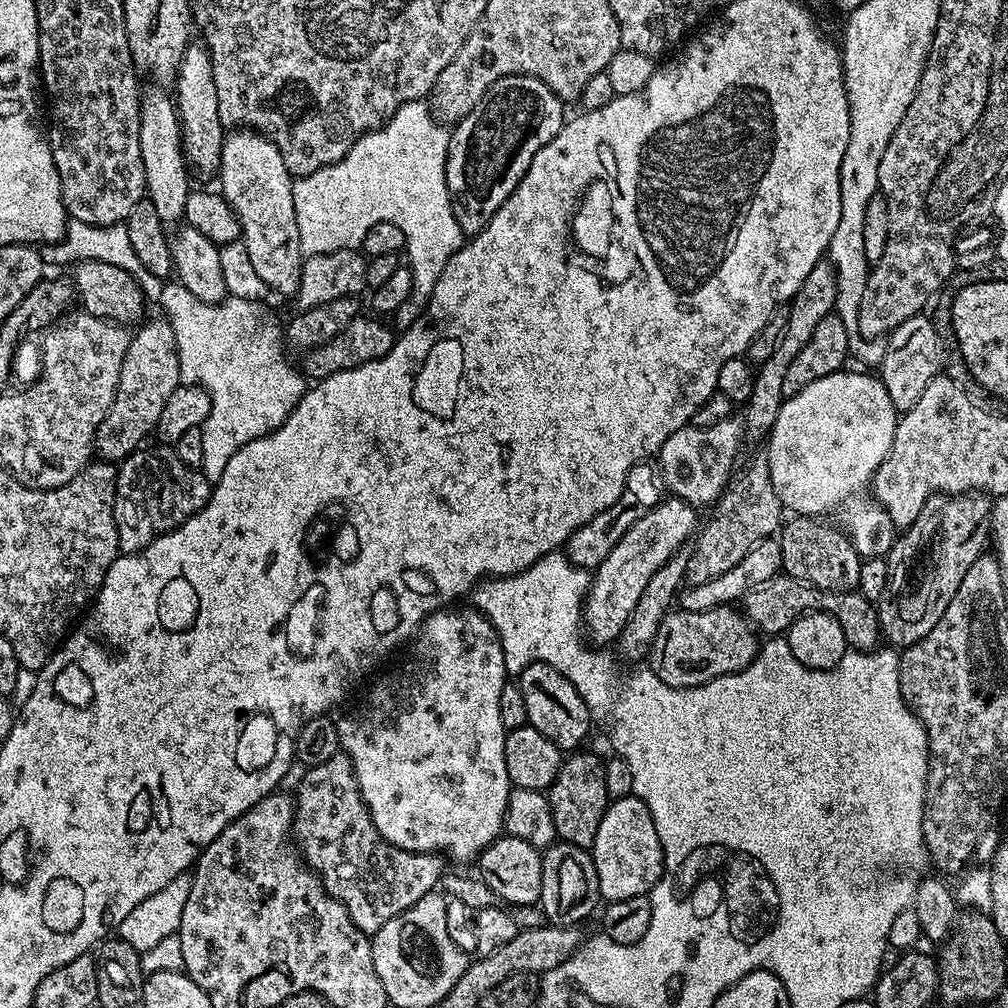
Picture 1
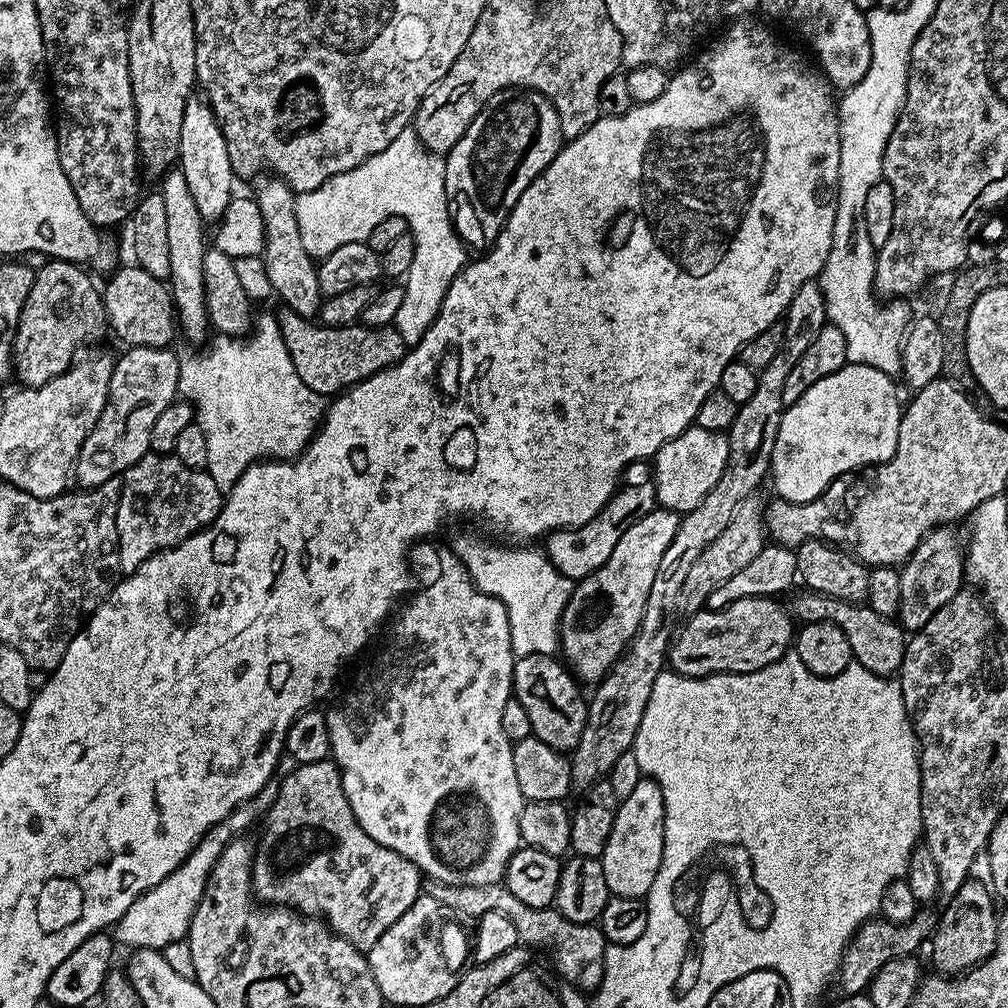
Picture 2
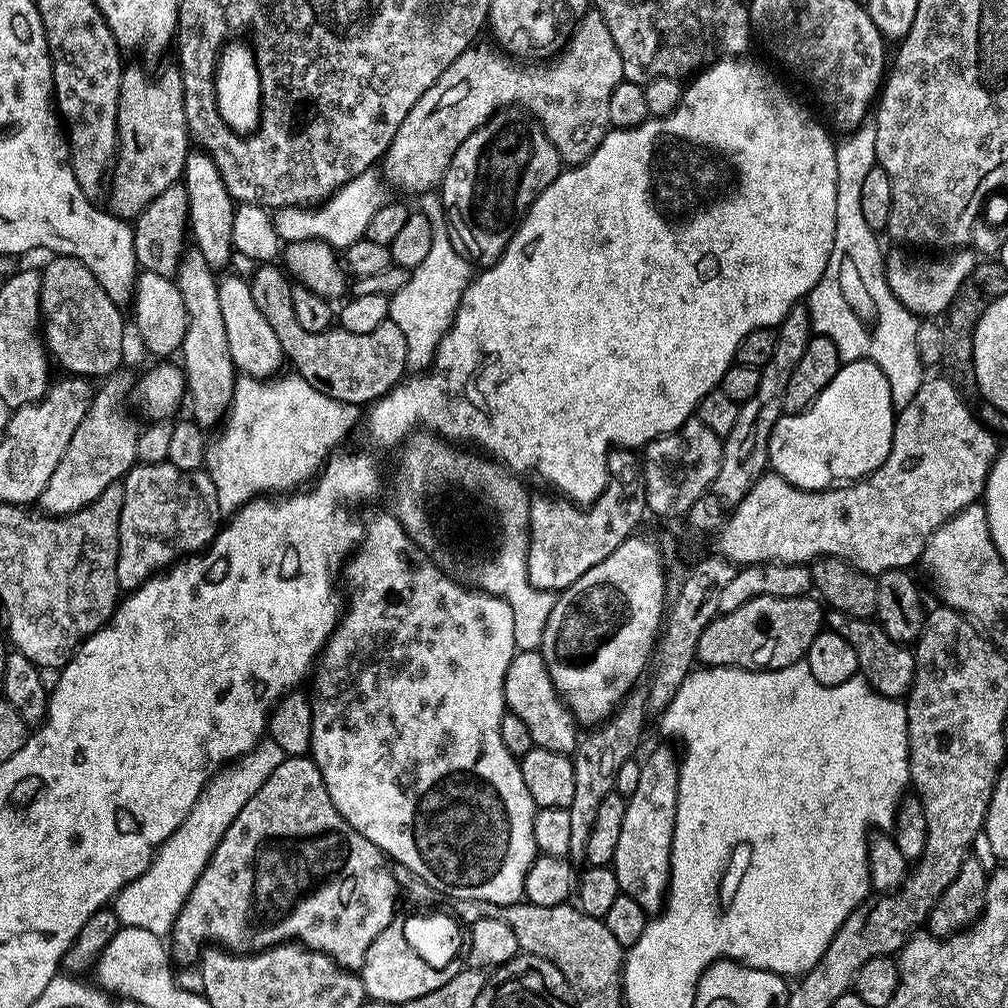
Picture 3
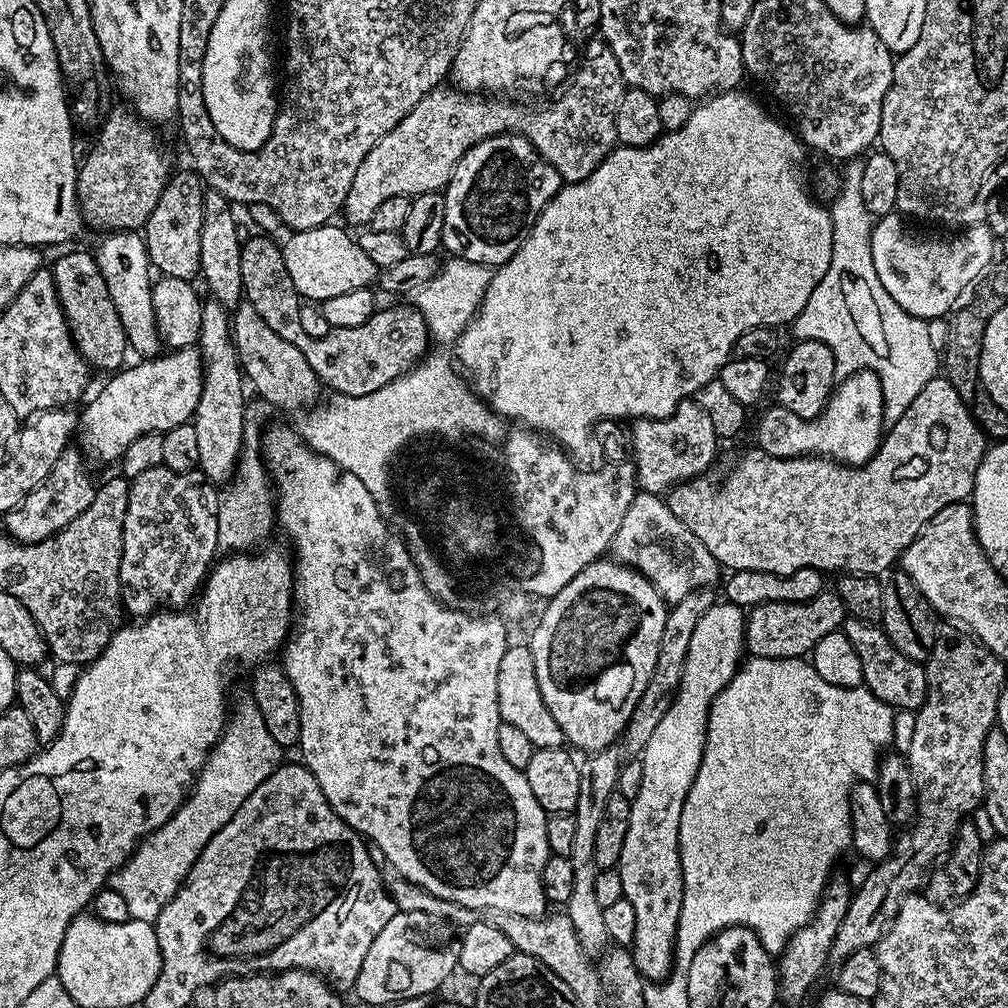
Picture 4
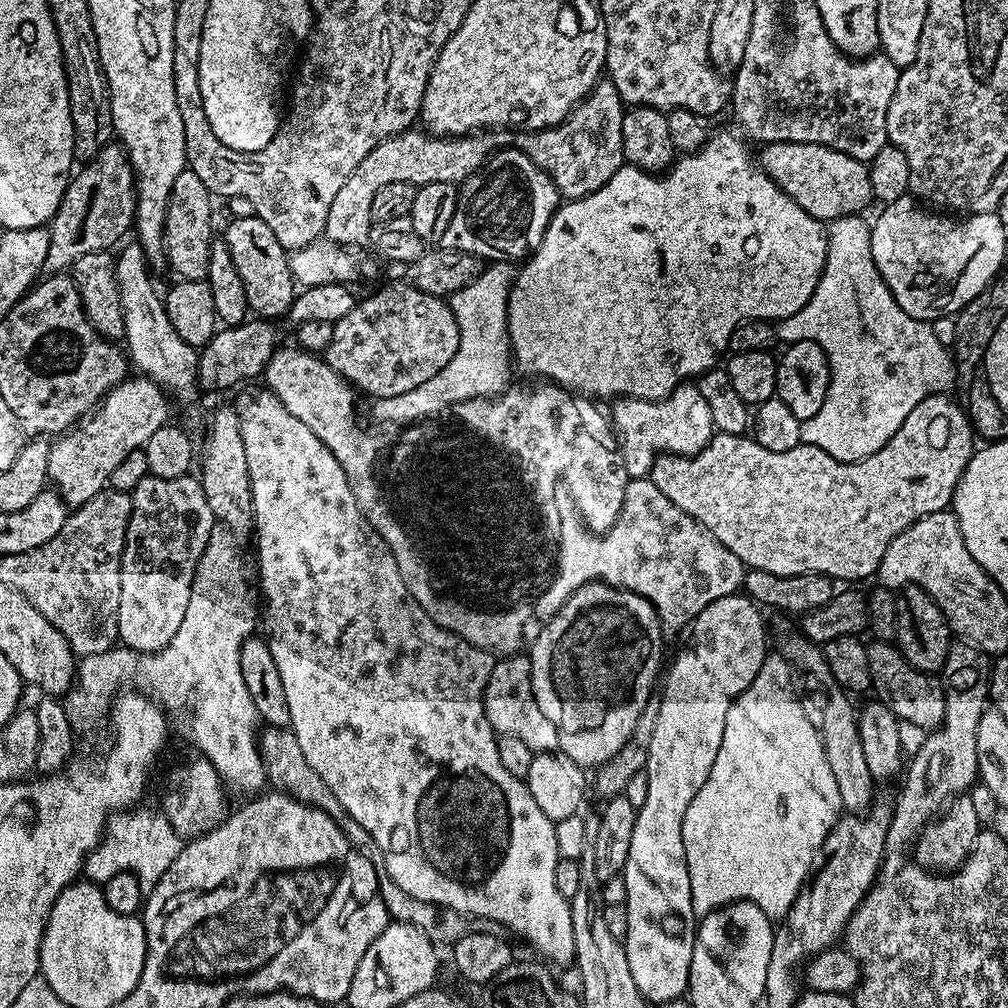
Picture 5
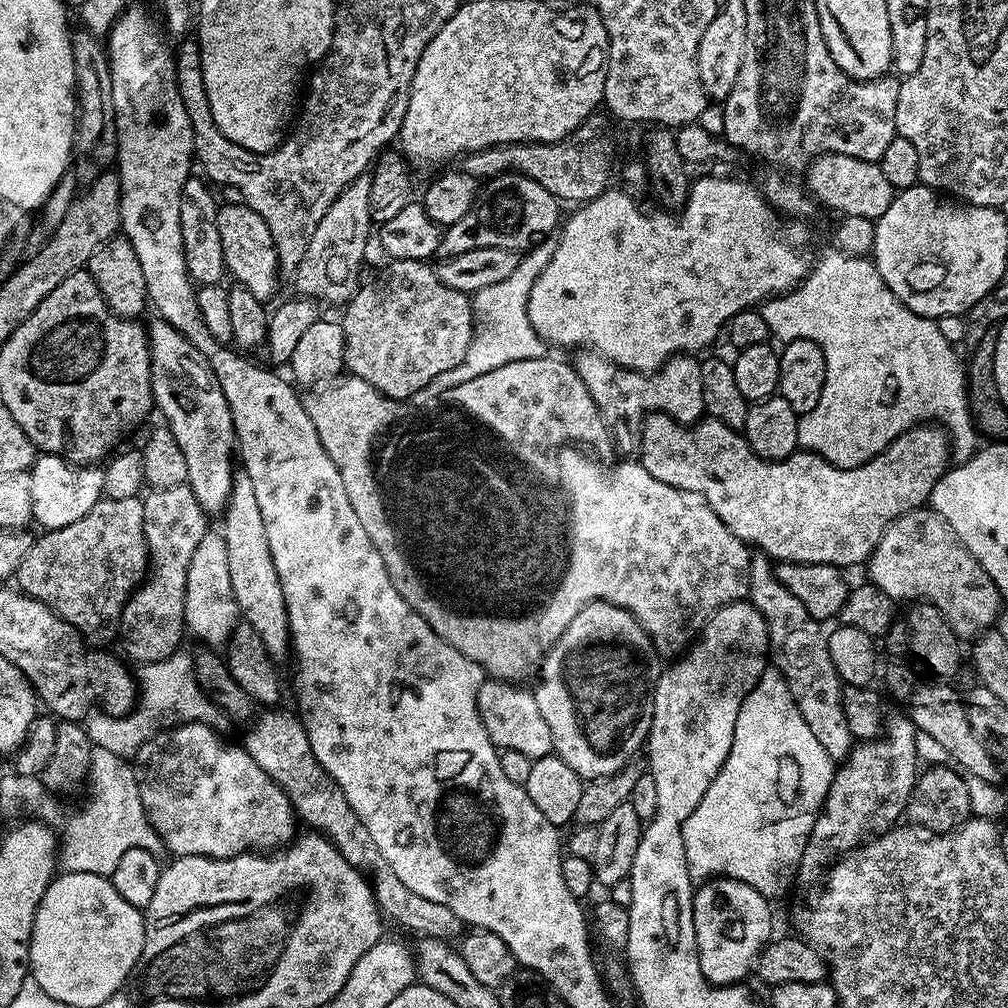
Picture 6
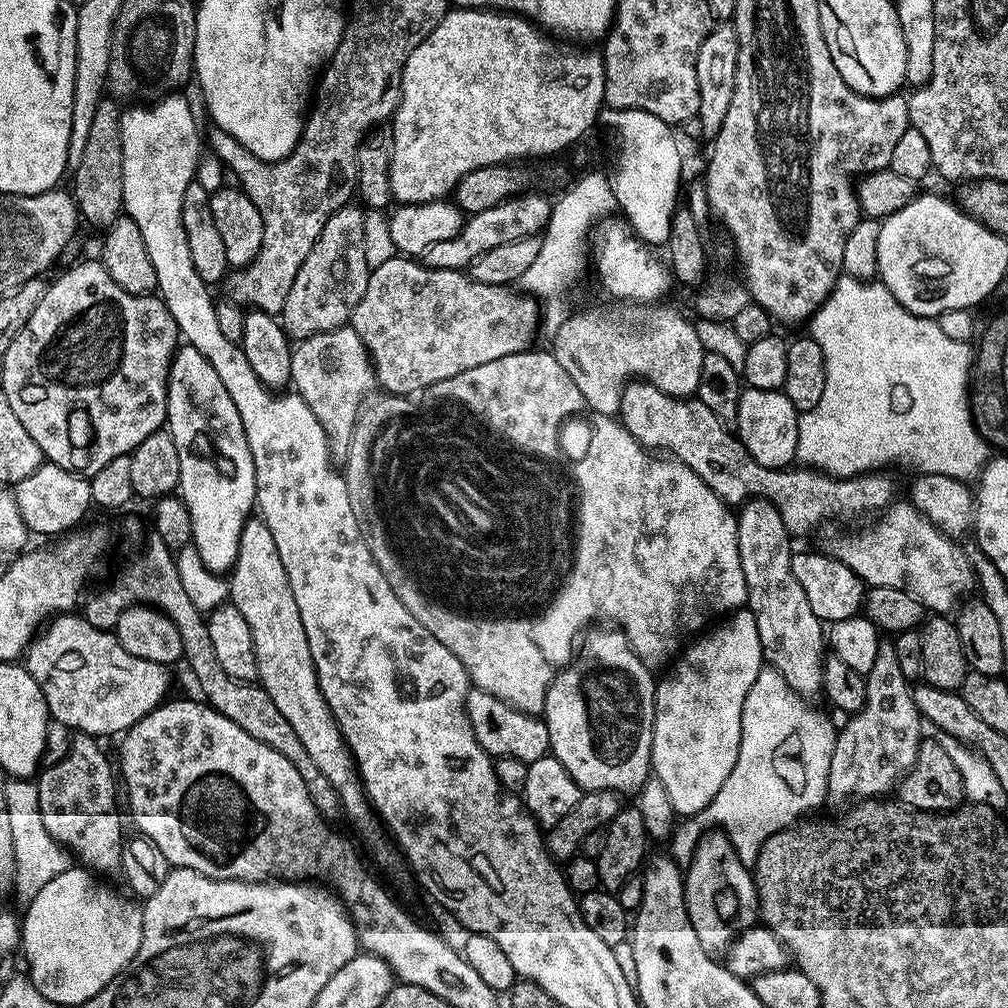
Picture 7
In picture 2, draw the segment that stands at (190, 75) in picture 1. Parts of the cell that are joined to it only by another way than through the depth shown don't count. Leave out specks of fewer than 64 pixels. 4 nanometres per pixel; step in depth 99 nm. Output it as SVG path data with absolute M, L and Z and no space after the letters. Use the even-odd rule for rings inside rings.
M193 94L186 102L183 111L179 146L177 148L178 171L186 179L198 212L206 222L219 221L232 199L232 188L236 175L230 162L229 150L225 138L214 118L212 108L199 95Z

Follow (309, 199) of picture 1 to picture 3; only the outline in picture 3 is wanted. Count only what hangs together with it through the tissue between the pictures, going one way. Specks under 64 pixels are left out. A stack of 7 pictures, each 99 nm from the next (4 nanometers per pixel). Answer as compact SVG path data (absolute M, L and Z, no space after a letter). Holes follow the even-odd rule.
M369 170L358 178L346 182L319 206L285 206L279 209L272 220L274 230L277 231L281 241L321 240L331 246L347 246L356 240L364 239L368 217L386 203L385 185L381 177L377 173L376 177L374 173L375 171ZM428 194L423 200L422 210L432 223L434 242L430 242L430 254L426 254L417 268L411 269L406 286L402 286L402 290L390 297L388 309L388 320L398 326L398 330L402 330L402 334L406 334L408 339L408 368L412 370L424 370L431 365L442 338L448 333L448 328L456 317L462 294L474 279L473 264L462 258L458 250L454 250L445 231L446 217L439 195Z

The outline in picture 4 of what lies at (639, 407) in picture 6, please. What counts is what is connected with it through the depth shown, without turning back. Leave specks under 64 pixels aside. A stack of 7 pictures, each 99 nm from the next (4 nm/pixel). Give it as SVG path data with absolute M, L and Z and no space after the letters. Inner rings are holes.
M692 398L683 400L674 414L664 420L635 421L630 428L630 437L637 485L645 492L657 494L667 494L687 480L705 475L716 456L718 445L710 417Z

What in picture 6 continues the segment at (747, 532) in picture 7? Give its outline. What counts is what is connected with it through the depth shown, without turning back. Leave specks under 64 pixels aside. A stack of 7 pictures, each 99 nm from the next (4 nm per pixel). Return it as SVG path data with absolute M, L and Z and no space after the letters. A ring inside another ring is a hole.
M763 554L752 556L748 596L768 627L771 667L787 680L790 694L802 718L806 718L806 726L810 726L810 734L822 742L833 762L843 762L852 753L854 737L842 706L844 688L834 670L834 662L830 662L828 638L825 629L820 629L823 628L821 621L815 620L806 606L786 590L784 583L776 578L773 561Z

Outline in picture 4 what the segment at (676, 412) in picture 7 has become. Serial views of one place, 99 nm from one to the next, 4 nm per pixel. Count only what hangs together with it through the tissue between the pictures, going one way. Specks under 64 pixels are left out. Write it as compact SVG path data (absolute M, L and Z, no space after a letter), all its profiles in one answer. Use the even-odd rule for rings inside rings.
M937 378L926 382L926 386L922 386L918 398L914 398L914 402L910 402L910 406L906 406L906 414L902 414L902 418L898 418L887 429L886 435L880 441L879 452L875 452L863 466L849 466L822 456L774 458L765 452L753 450L753 452L746 453L721 480L711 480L711 475L708 474L697 476L695 480L687 480L686 483L673 488L671 492L667 493L666 499L670 510L674 510L674 518L678 518L678 522L682 522L682 526L686 526L686 530L690 530L690 534L694 534L694 538L698 538L698 542L702 542L702 546L706 546L706 550L710 550L710 554L714 554L714 558L721 566L732 572L762 570L770 574L785 576L794 574L794 570L816 568L825 574L836 572L835 574L879 577L881 574L887 573L899 561L904 551L910 546L910 542L914 542L914 538L918 538L922 529L932 521L934 514L946 510L946 506L951 504L965 503L971 497L974 478L978 474L978 466L982 462L985 451L986 435L972 416L969 405L964 403L959 397L958 390L948 380Z

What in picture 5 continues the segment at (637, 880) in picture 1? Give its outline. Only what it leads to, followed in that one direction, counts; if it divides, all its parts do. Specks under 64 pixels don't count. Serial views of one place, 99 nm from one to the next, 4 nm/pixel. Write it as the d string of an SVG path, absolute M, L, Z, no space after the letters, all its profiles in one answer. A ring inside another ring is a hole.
M744 594L723 596L710 602L710 606L706 606L706 610L702 610L702 614L698 614L698 618L692 621L692 637L688 645L669 668L667 665L662 680L664 696L659 697L658 722L654 726L654 738L650 738L646 802L642 802L637 811L634 835L630 838L630 854L622 873L626 882L628 910L628 929L622 941L626 950L626 962L630 962L634 986L638 986L640 995L651 1003L652 1000L656 1004L676 1000L688 990L690 958L696 941L698 917L690 894L690 870L686 866L686 850L682 842L682 822L686 818L686 806L694 802L694 794L702 790L702 782L706 782L714 766L718 746L722 746L722 730L726 730L726 714L733 700L744 693L750 682L754 682L769 651L764 641L764 620L759 611L761 609L756 601Z

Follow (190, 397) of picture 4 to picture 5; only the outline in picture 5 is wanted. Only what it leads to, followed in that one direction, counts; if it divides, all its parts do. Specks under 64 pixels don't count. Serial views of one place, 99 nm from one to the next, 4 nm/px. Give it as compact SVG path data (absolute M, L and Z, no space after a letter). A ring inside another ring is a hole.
M252 318L232 327L221 327L199 353L199 383L208 388L228 388L231 384L240 384L243 380L254 379L255 376L256 379L263 377L264 367L278 351L278 345L281 343L280 336L272 324L275 323L264 318ZM136 374L112 388L95 411L67 434L61 435L50 450L48 478L64 503L79 506L105 491L115 468L124 461L126 454L141 451L150 434L169 423L168 403L170 397L164 389L147 376Z

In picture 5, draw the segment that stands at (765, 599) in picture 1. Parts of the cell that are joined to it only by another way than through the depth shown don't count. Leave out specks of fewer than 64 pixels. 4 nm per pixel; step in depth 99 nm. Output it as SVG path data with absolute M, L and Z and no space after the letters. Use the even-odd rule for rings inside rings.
M872 642L867 645L868 661L870 662L870 682L872 683L871 691L874 693L875 699L880 700L886 706L886 710L890 710L896 715L896 719L905 725L913 724L916 728L924 728L923 730L931 730L939 728L944 720L944 685L935 675L927 672L919 672L916 668L910 666L910 662L906 662L906 658L892 642Z

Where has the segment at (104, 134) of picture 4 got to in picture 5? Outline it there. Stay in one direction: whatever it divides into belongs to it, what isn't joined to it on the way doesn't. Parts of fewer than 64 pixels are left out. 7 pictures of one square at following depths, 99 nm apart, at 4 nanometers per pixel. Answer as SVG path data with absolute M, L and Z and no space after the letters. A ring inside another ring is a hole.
M119 143L104 145L100 153L81 168L84 169L69 179L68 189L50 221L50 246L43 267L48 274L71 269L78 258L86 254L115 249L115 244L133 231L136 222L136 174L128 153Z

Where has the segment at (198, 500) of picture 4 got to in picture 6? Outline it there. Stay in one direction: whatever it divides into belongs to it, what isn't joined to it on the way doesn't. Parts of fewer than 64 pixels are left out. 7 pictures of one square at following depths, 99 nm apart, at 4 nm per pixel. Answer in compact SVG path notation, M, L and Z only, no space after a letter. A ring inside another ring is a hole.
M188 483L151 489L143 497L143 502L150 571L124 604L118 629L118 637L124 643L123 655L133 656L141 665L165 660L181 647L180 639L186 636L186 574L190 570L190 558L194 558L194 550L198 550L198 542L202 542L210 530L209 513L205 512L198 498L194 498L194 490Z

